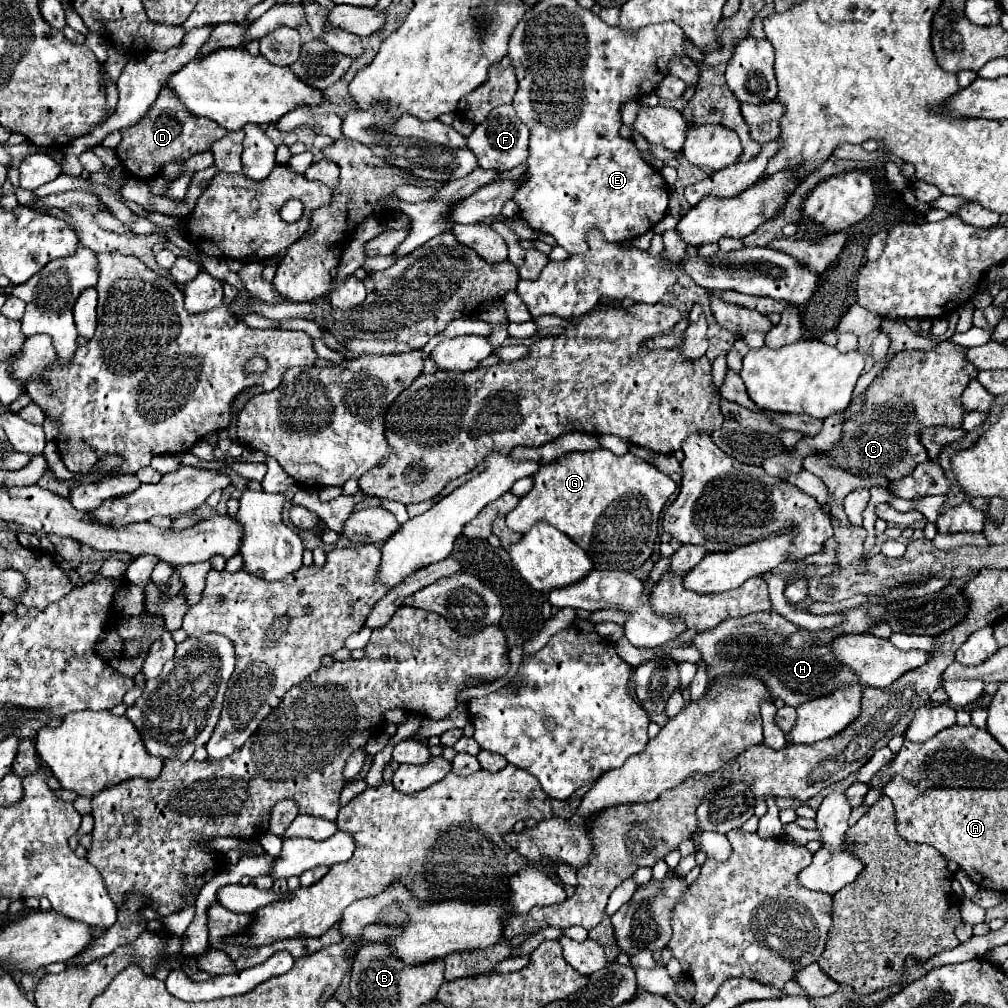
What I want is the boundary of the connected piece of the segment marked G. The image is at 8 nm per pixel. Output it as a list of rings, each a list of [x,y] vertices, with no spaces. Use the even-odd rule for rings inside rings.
[[[602,447],[590,453],[566,453],[552,463],[540,465],[540,471],[532,479],[534,489],[520,499],[516,509],[508,513],[506,525],[524,535],[534,523],[546,521],[576,541],[592,559],[594,569],[638,569],[654,551],[660,513],[670,495],[676,491],[676,483],[648,461],[632,453],[614,455]]]

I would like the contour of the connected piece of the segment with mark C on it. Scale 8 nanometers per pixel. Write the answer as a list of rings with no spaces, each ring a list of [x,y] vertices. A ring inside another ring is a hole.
[[[942,341],[930,351],[920,351],[920,349],[910,349],[910,351],[900,351],[896,353],[888,367],[872,381],[872,385],[858,395],[850,407],[844,411],[844,427],[842,427],[842,437],[838,443],[834,443],[832,449],[824,451],[828,457],[836,461],[838,467],[850,471],[852,475],[884,475],[888,481],[898,481],[914,471],[916,465],[928,461],[926,449],[920,441],[920,433],[926,427],[962,427],[962,417],[966,415],[966,409],[960,401],[962,391],[966,385],[978,377],[978,369],[966,359],[966,347],[954,345],[950,341]]]

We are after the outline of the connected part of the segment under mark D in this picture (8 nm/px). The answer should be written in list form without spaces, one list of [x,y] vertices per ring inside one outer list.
[[[164,87],[158,95],[158,99],[152,103],[148,113],[132,127],[124,129],[122,141],[116,147],[116,155],[122,163],[122,167],[136,179],[152,179],[160,175],[162,165],[168,161],[184,161],[196,153],[208,151],[214,141],[222,139],[228,131],[216,121],[208,121],[208,117],[192,117],[184,105],[180,105],[180,99],[172,89]]]

